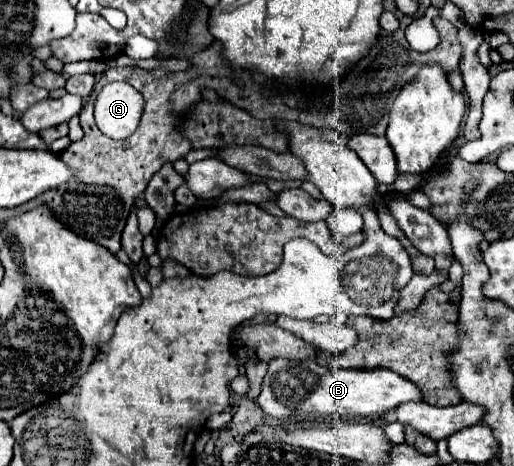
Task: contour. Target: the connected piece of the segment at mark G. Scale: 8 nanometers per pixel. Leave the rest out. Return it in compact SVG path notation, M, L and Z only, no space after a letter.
M109 83L95 101L95 123L111 139L125 139L139 127L143 95L127 83Z

